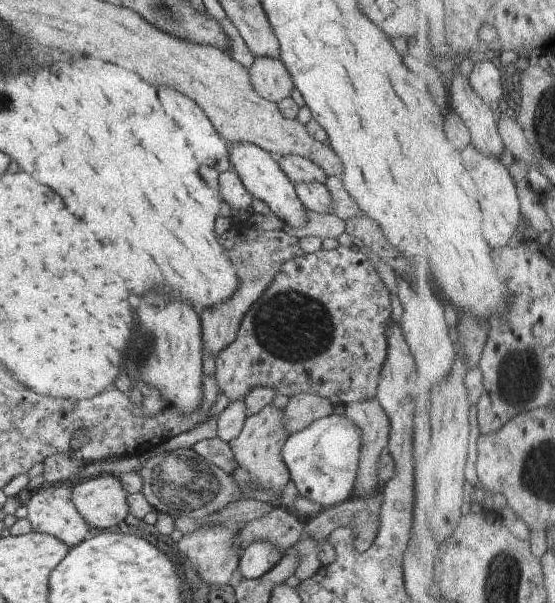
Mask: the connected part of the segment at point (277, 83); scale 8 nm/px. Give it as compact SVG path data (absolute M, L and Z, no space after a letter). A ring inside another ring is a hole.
M271 56L255 58L248 72L251 86L261 98L278 103L291 95L294 84L286 66L280 60Z

